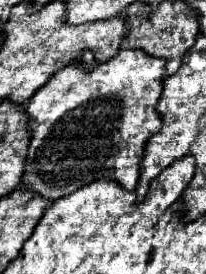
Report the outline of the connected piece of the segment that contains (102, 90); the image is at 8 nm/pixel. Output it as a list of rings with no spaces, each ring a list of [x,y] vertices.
[[[122,50],[122,52],[118,52],[112,60],[94,66],[90,72],[86,72],[86,68],[82,68],[80,64],[78,64],[78,66],[76,66],[76,64],[70,64],[70,68],[62,68],[62,72],[56,72],[56,74],[52,76],[52,80],[50,80],[46,86],[42,86],[42,88],[28,100],[28,104],[26,104],[26,108],[24,108],[24,112],[28,114],[28,126],[30,126],[28,130],[30,130],[32,136],[30,136],[28,156],[26,156],[26,164],[24,164],[22,182],[20,182],[20,184],[22,184],[24,188],[30,188],[32,192],[38,192],[38,196],[46,196],[46,200],[54,200],[54,202],[56,202],[56,200],[60,200],[60,198],[76,192],[78,188],[90,184],[92,180],[96,180],[96,176],[104,176],[104,170],[106,170],[110,180],[114,180],[114,182],[118,182],[118,184],[124,184],[126,190],[134,192],[134,190],[136,190],[136,184],[138,184],[138,174],[140,174],[140,172],[138,172],[138,162],[142,160],[142,150],[144,150],[148,138],[150,138],[154,132],[158,132],[158,130],[160,130],[160,124],[162,124],[162,120],[160,120],[160,116],[158,116],[158,112],[156,112],[154,106],[156,106],[156,102],[158,102],[158,98],[160,98],[160,94],[162,94],[162,80],[164,80],[162,76],[164,76],[164,72],[166,72],[166,64],[164,64],[162,58],[148,56],[146,52],[140,52],[140,50]]]

